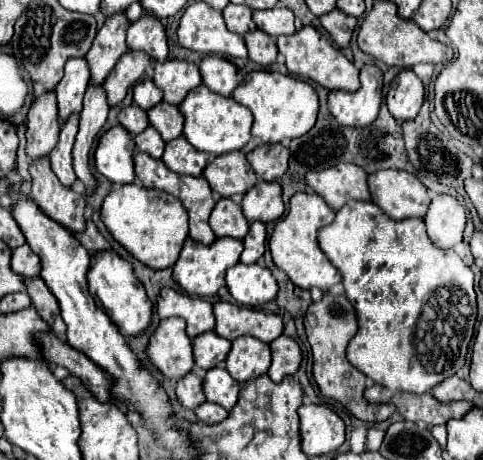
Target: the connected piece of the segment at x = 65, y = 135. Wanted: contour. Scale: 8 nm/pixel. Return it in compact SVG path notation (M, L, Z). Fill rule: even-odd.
M79 114L69 116L69 120L65 120L61 124L59 140L57 140L53 152L49 154L51 168L57 174L57 178L61 180L61 184L65 184L65 186L71 186L77 180L77 176L73 172L73 158L71 158L75 134L77 134L77 124L79 124Z

